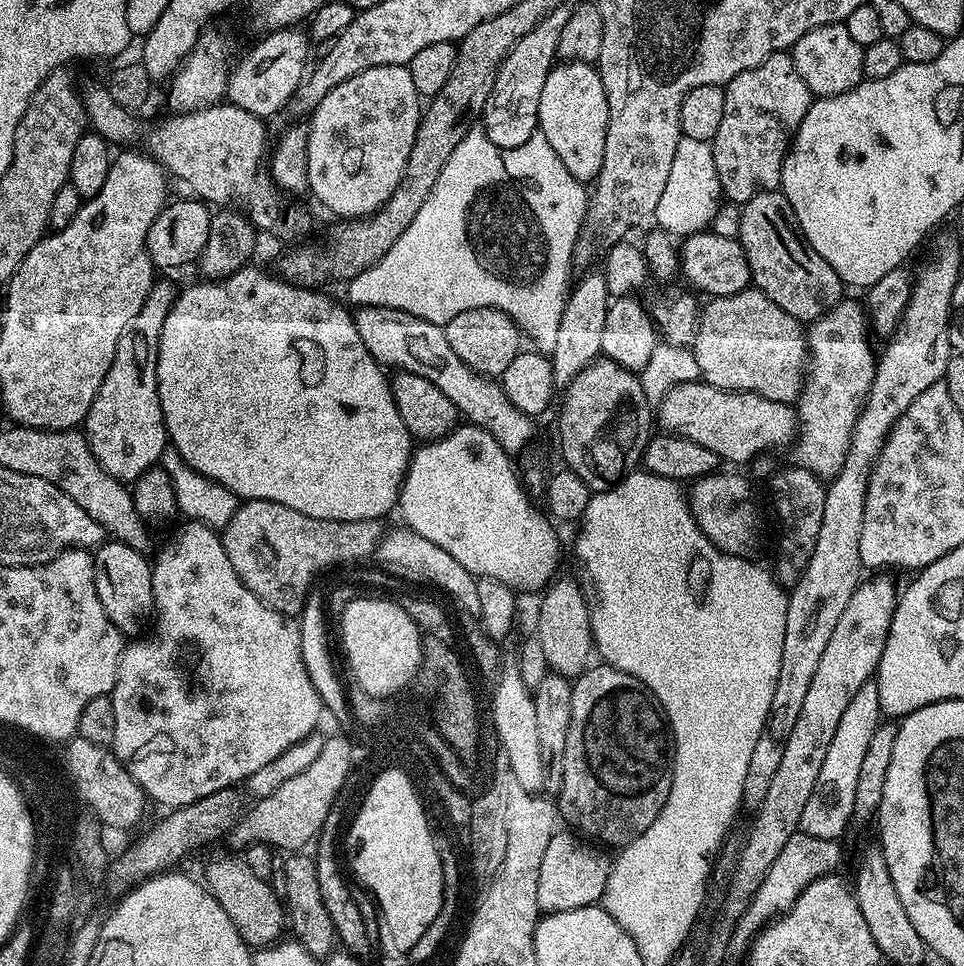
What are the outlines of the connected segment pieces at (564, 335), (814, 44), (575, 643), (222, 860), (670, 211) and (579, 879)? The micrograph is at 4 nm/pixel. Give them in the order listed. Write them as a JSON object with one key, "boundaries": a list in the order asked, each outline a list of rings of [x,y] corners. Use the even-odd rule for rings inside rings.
{"boundaries":[[[[603,271],[588,272],[580,281],[578,280],[565,299],[564,309],[558,322],[558,334],[554,338],[554,350],[550,354],[554,382],[560,390],[567,388],[569,382],[586,365],[601,355],[602,326],[606,326],[606,310],[610,303]]],[[[842,22],[818,26],[802,34],[802,38],[798,38],[798,42],[792,45],[790,55],[798,74],[802,74],[802,82],[806,82],[806,86],[816,98],[848,92],[854,86],[858,86],[866,76],[864,72],[866,49],[858,46],[854,38],[850,38],[850,33]]],[[[560,574],[543,589],[540,598],[540,613],[536,616],[534,634],[538,642],[542,642],[548,667],[555,675],[575,678],[589,667],[591,660],[588,659],[594,656],[589,597],[588,600],[584,597],[584,592],[574,577]]],[[[223,851],[209,858],[208,865],[204,868],[203,883],[220,903],[222,910],[226,910],[230,922],[236,927],[245,944],[256,950],[267,949],[275,945],[279,941],[276,939],[286,932],[285,905],[272,889],[271,883],[258,878],[258,874],[254,874],[254,870],[246,866],[243,855]]],[[[681,136],[674,150],[670,179],[666,182],[666,190],[662,190],[662,198],[654,213],[654,219],[657,220],[655,223],[673,237],[691,236],[693,232],[703,232],[711,225],[708,223],[715,218],[720,204],[722,205],[722,193],[711,143]]],[[[560,830],[552,835],[550,846],[546,846],[546,854],[542,854],[542,870],[538,874],[538,906],[541,913],[586,908],[603,897],[610,860],[599,851],[603,852],[599,847],[585,842],[575,831]]]]}

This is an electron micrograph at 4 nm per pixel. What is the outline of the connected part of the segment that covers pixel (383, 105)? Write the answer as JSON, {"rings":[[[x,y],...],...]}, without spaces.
{"rings":[[[387,64],[386,66],[367,68],[354,74],[354,78],[334,86],[334,90],[330,90],[330,94],[326,94],[326,98],[322,98],[322,102],[311,113],[312,125],[307,125],[306,128],[308,134],[308,186],[311,195],[316,195],[336,215],[336,218],[363,218],[379,210],[394,194],[394,190],[404,173],[404,167],[408,164],[408,155],[414,146],[416,131],[420,125],[421,111],[422,98],[414,90],[414,78],[410,78],[410,70],[403,64]]]}

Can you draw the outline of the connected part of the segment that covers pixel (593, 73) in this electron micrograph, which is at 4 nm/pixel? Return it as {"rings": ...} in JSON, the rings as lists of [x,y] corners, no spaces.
{"rings":[[[580,60],[557,63],[548,72],[546,86],[542,86],[542,102],[538,106],[540,122],[539,135],[554,146],[554,154],[562,158],[562,166],[574,179],[581,182],[595,181],[602,170],[602,158],[606,154],[606,130],[608,129],[608,103],[606,90],[602,86],[599,71],[592,64],[583,64]]]}

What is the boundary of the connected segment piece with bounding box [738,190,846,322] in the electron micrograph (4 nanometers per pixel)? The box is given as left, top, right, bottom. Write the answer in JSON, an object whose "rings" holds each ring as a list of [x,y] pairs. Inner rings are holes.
{"rings":[[[783,191],[760,192],[745,202],[740,208],[738,239],[752,271],[752,284],[794,319],[801,322],[817,320],[845,299],[844,281],[834,266],[808,244]]]}

